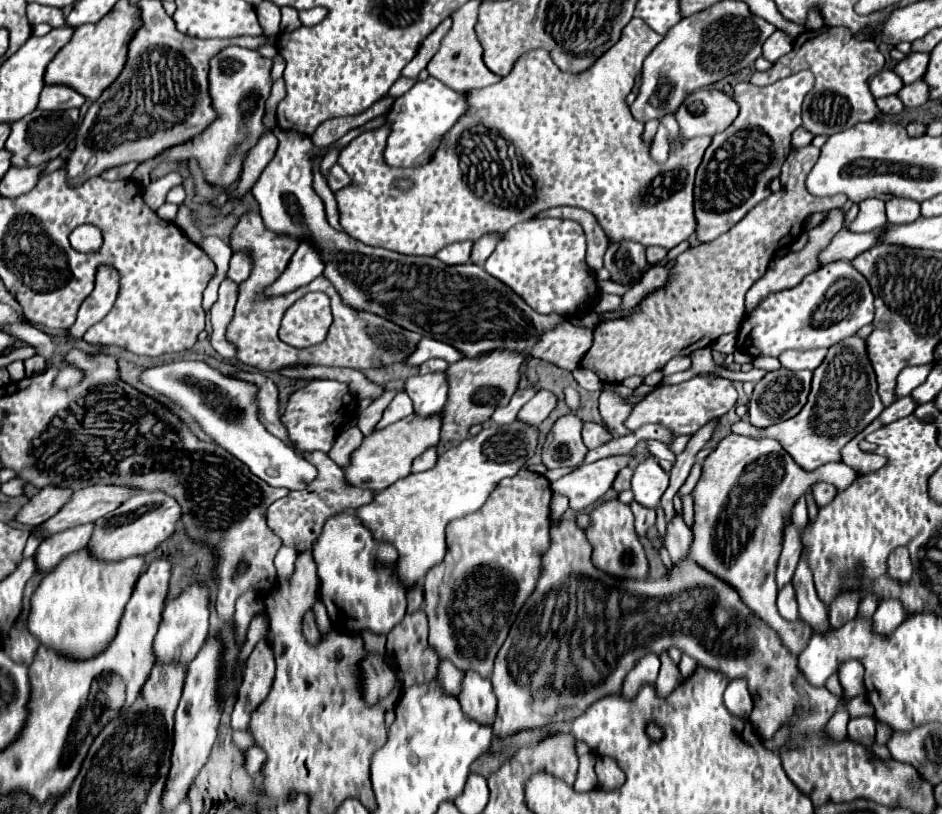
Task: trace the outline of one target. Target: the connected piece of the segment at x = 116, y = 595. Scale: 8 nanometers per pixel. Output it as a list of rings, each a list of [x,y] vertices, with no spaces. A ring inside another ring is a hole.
[[[80,549],[68,557],[64,557],[56,569],[52,569],[38,589],[32,595],[32,611],[28,617],[28,629],[30,633],[42,643],[56,651],[62,651],[64,655],[72,655],[72,659],[88,659],[96,653],[104,651],[104,645],[112,641],[118,629],[118,621],[122,617],[122,611],[132,595],[132,589],[146,569],[144,557],[128,557],[122,561],[100,561],[88,553],[88,549]]]

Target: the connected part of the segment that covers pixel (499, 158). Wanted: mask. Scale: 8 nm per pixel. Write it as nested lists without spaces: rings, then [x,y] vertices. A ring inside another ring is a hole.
[[[632,19],[622,29],[620,41],[580,75],[560,71],[544,49],[524,53],[514,63],[512,73],[500,83],[470,91],[470,109],[452,127],[452,139],[444,139],[434,159],[418,169],[394,169],[384,163],[382,153],[390,134],[389,125],[362,133],[352,139],[344,151],[340,151],[342,167],[356,179],[354,191],[352,187],[336,191],[340,225],[350,237],[354,229],[354,239],[366,245],[384,247],[402,255],[430,255],[456,241],[476,241],[486,233],[504,235],[516,223],[534,219],[544,209],[570,205],[590,211],[604,227],[608,241],[632,239],[644,247],[676,247],[686,241],[696,227],[692,209],[694,173],[712,137],[682,139],[682,143],[676,143],[670,149],[666,163],[656,163],[650,157],[650,143],[644,143],[642,139],[644,123],[632,117],[626,105],[626,95],[632,91],[636,75],[642,71],[644,59],[660,41],[662,37],[642,19]],[[656,177],[660,177],[660,185],[652,187]],[[400,179],[412,181],[410,191],[398,191],[396,181]]]

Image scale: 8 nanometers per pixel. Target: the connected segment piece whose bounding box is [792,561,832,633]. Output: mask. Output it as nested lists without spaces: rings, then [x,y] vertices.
[[[806,561],[798,563],[792,585],[794,585],[796,593],[799,616],[812,627],[812,631],[814,633],[832,631],[832,627],[828,623],[828,609],[818,598]]]

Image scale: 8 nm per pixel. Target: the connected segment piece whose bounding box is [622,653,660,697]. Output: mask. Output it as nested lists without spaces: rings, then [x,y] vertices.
[[[644,655],[636,665],[634,669],[626,675],[624,679],[624,687],[622,687],[622,693],[626,697],[632,697],[636,695],[638,687],[642,683],[654,683],[656,677],[658,677],[658,669],[660,669],[660,659],[656,655]]]

